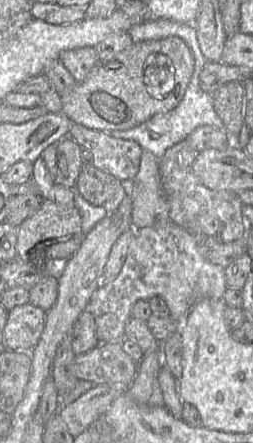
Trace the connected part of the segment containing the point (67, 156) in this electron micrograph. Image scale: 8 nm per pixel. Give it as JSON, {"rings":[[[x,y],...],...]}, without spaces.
{"rings":[[[70,136],[62,138],[57,144],[57,174],[54,184],[73,188],[76,185],[81,165],[82,147]]]}

